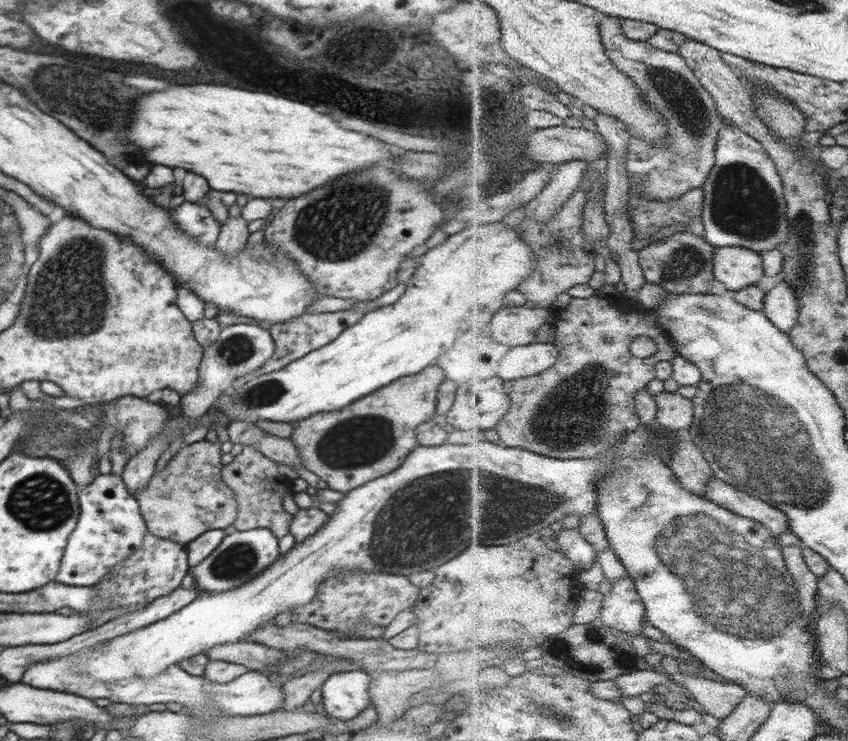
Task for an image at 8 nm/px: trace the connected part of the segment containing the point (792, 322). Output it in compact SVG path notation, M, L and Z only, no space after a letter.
M784 281L767 293L765 313L784 332L790 333L800 320L800 300L798 291Z

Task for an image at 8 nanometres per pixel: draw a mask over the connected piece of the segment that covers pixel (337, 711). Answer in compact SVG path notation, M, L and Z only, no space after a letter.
M364 670L332 673L321 686L326 715L330 715L330 717L340 721L348 721L360 715L366 706L371 703L369 686L372 678L373 673L368 673Z

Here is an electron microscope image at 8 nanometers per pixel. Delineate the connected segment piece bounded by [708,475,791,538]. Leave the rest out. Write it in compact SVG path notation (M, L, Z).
M714 475L708 485L708 496L724 508L730 509L739 515L761 521L772 532L781 538L790 532L790 517L781 508L752 496L749 492L718 478Z

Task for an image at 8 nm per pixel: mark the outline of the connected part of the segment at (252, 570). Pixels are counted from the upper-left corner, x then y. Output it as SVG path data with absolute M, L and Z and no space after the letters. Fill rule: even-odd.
M270 529L235 531L226 535L216 550L200 564L190 566L189 574L195 579L195 586L204 592L224 592L256 578L280 554L279 538Z

